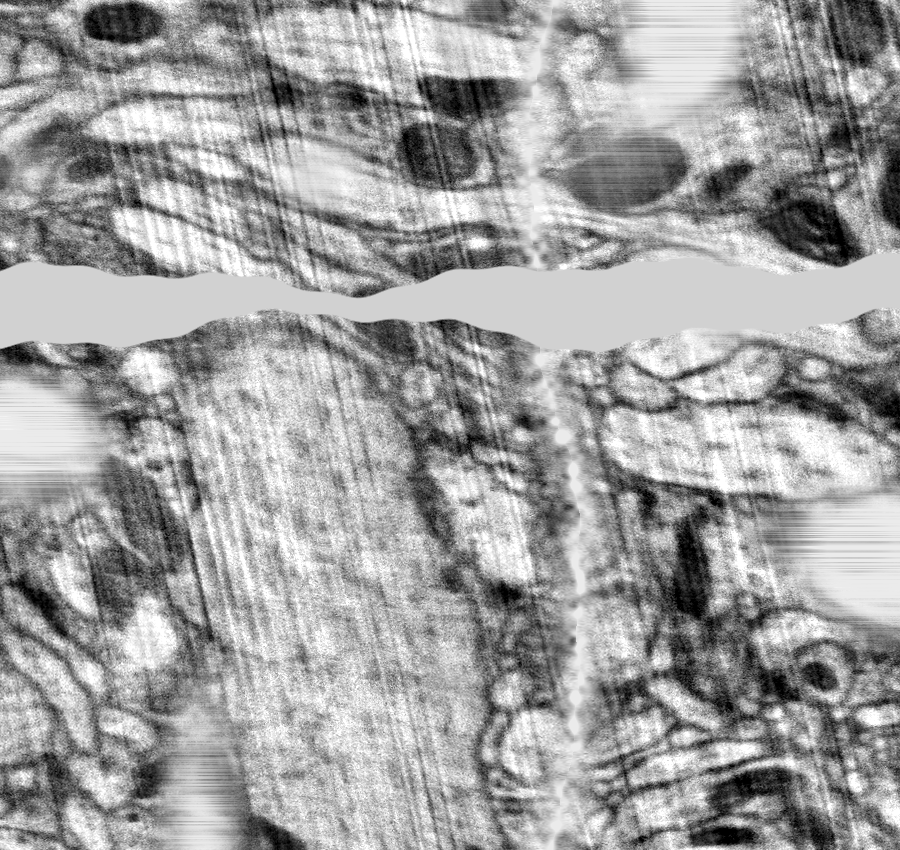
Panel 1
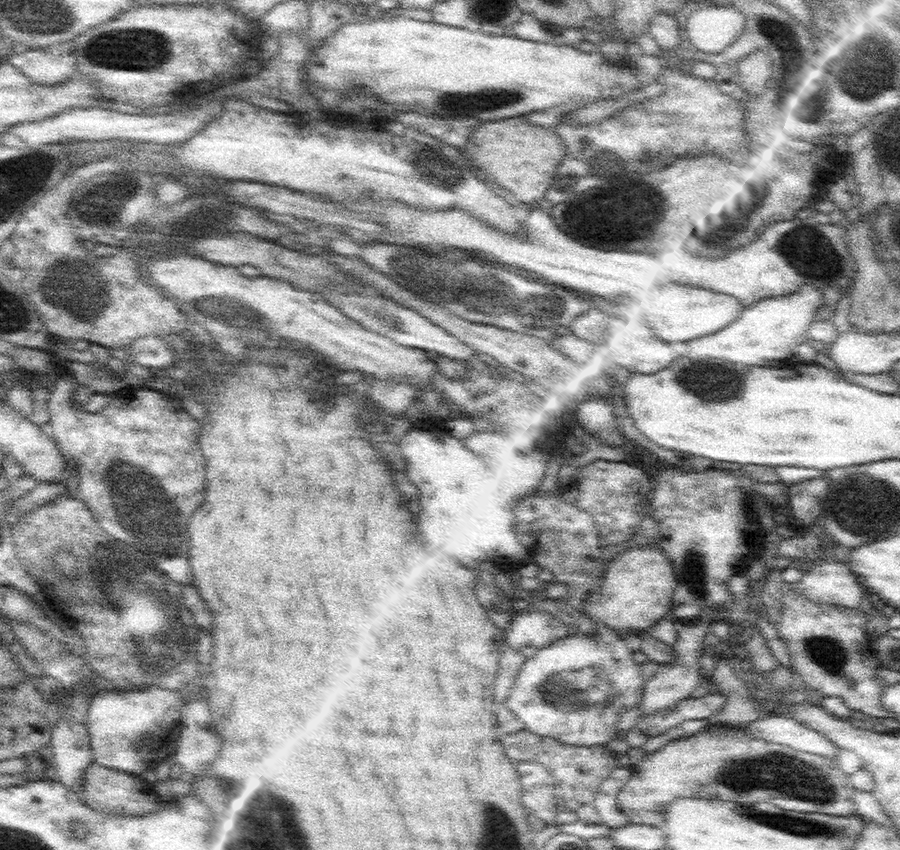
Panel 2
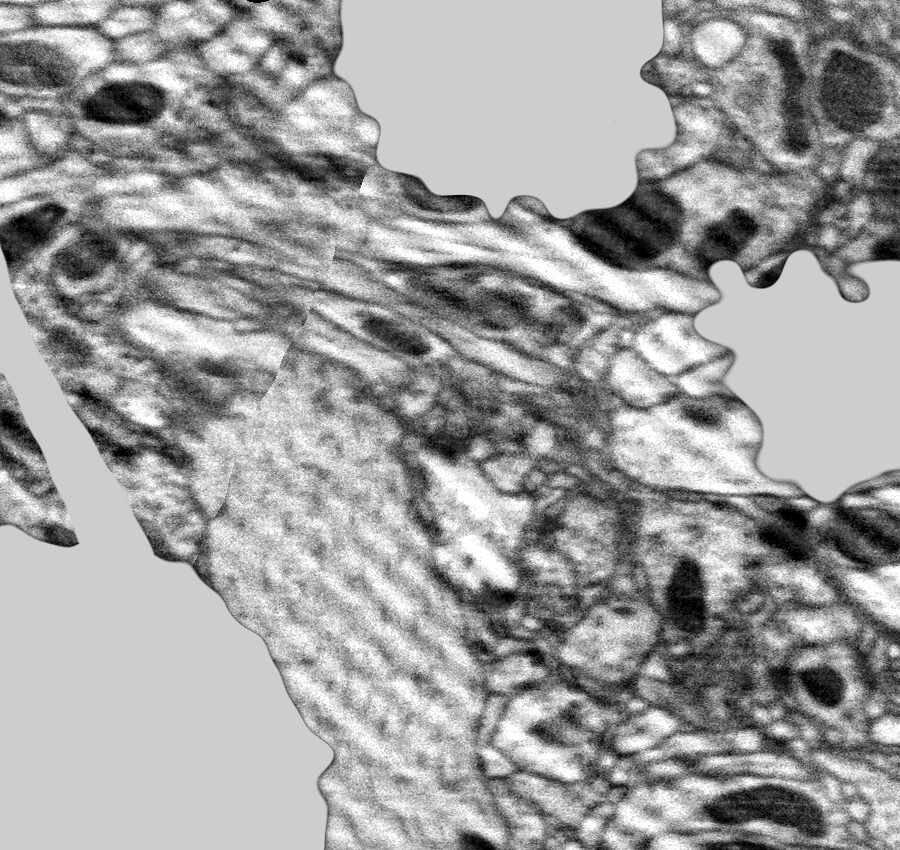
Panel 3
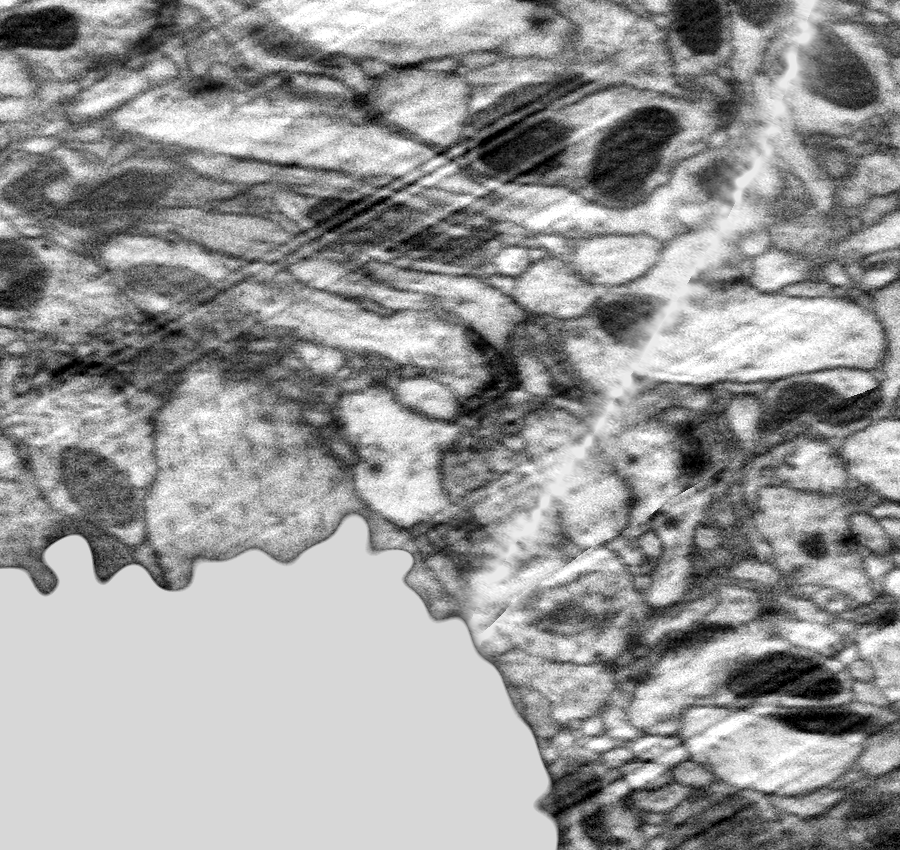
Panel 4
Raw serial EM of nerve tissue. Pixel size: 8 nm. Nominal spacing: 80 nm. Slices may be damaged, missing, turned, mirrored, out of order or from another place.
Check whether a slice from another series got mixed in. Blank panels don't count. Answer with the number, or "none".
none

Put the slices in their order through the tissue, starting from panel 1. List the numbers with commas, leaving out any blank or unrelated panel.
1, 3, 2, 4

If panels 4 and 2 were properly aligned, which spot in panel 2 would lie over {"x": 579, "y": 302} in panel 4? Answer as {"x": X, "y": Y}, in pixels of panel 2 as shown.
{"x": 657, "y": 356}

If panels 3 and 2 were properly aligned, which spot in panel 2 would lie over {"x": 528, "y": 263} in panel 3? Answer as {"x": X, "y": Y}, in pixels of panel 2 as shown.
{"x": 510, "y": 248}

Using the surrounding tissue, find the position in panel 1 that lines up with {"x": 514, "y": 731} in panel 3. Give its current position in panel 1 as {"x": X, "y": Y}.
{"x": 524, "y": 750}

